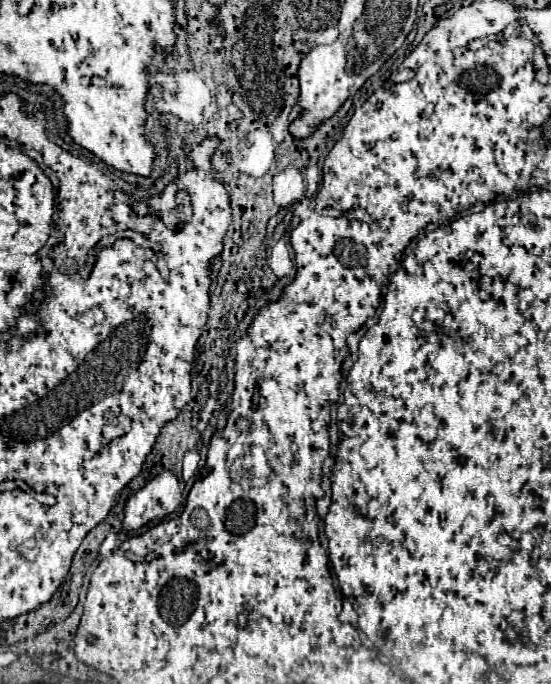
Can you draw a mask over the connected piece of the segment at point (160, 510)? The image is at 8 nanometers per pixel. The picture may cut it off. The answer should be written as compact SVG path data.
M172 472L158 474L126 502L122 528L126 532L132 532L152 520L164 518L182 504L181 493L181 484Z

